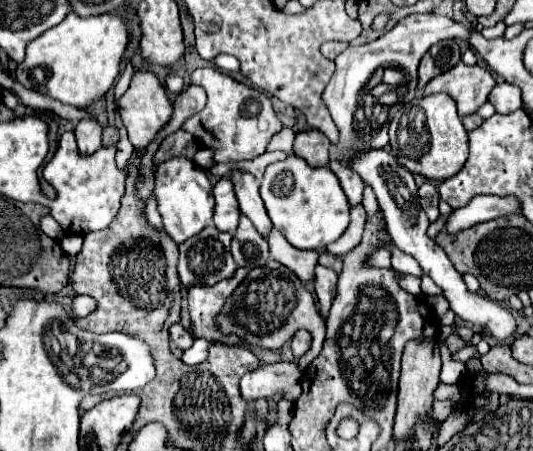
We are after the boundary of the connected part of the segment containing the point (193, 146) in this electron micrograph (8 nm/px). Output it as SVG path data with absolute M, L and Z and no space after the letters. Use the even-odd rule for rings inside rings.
M183 129L171 133L169 137L165 137L165 141L161 141L159 149L155 151L153 155L153 171L157 167L157 163L169 159L169 157L187 157L187 159L193 159L197 151L197 143L195 143L195 137Z

